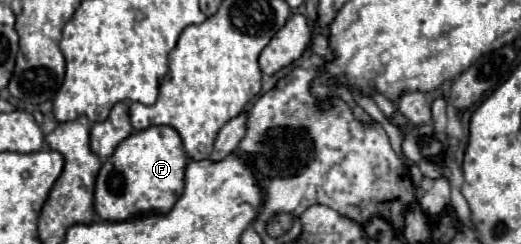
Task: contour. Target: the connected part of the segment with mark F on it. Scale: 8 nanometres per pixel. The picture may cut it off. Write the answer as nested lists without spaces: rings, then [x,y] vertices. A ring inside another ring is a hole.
[[[151,126],[127,136],[103,162],[95,182],[95,212],[103,220],[121,222],[137,214],[169,212],[183,192],[187,156],[171,126]]]

